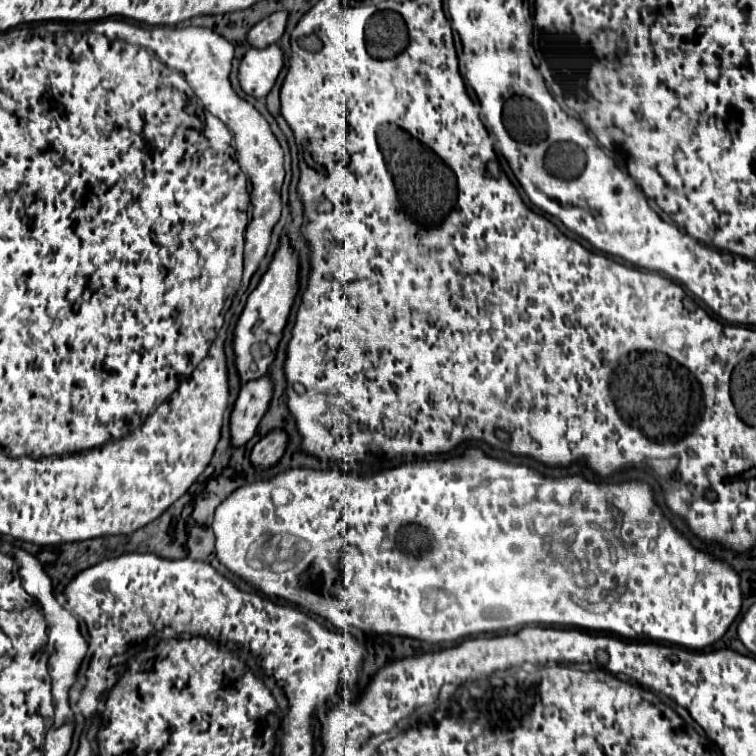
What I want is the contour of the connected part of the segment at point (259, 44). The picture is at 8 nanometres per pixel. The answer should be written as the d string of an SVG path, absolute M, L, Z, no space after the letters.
M275 12L263 20L259 20L247 34L247 42L253 48L267 48L283 36L287 26L287 12Z

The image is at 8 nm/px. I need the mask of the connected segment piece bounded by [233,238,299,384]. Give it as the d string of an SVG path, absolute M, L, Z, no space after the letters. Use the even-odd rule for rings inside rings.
M283 238L281 248L277 250L269 270L261 278L255 292L249 294L247 304L245 304L245 308L239 316L239 322L233 330L235 368L237 368L241 384L267 374L267 368L275 358L275 352L277 352L277 346L281 340L281 332L287 324L287 318L289 318L289 312L293 306L293 296L297 292L297 272L299 272L299 268L295 262L293 248L289 246L287 238Z

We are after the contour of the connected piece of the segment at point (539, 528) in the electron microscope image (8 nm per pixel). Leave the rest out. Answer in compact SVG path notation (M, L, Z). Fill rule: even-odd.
M469 448L463 456L453 460L433 460L433 462L409 462L397 468L373 474L369 478L361 478L356 473L341 472L341 470L305 470L293 468L287 472L277 474L271 480L257 480L253 484L245 484L243 488L235 490L215 512L213 532L215 532L215 556L217 560L235 576L245 580L255 590L263 592L265 596L283 598L291 604L303 606L305 610L325 618L339 630L359 628L363 632L375 634L397 634L409 636L431 644L443 642L457 642L471 634L481 632L497 632L509 630L525 624L545 624L545 626L579 626L597 632L611 632L621 638L637 640L637 642L671 642L681 644L685 648L707 648L717 642L731 622L737 618L741 610L741 588L739 588L739 574L715 560L709 554L695 550L689 540L685 540L675 528L671 532L669 520L663 516L661 508L653 502L653 492L643 482L625 482L625 484L595 484L587 482L581 476L567 476L567 478L545 478L527 466L507 464L501 460L487 458L479 448ZM595 574L603 574L607 580L615 580L615 598L593 598L593 580Z

